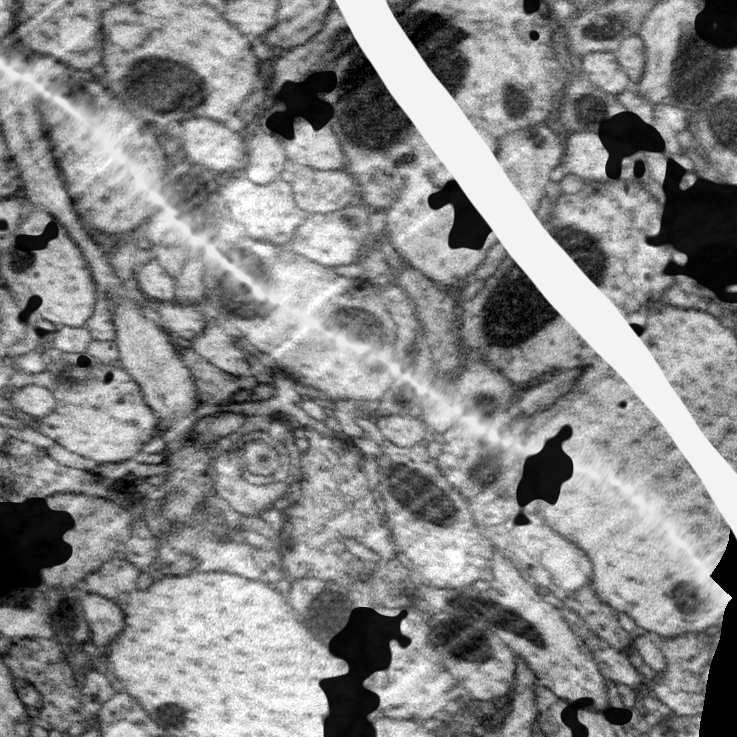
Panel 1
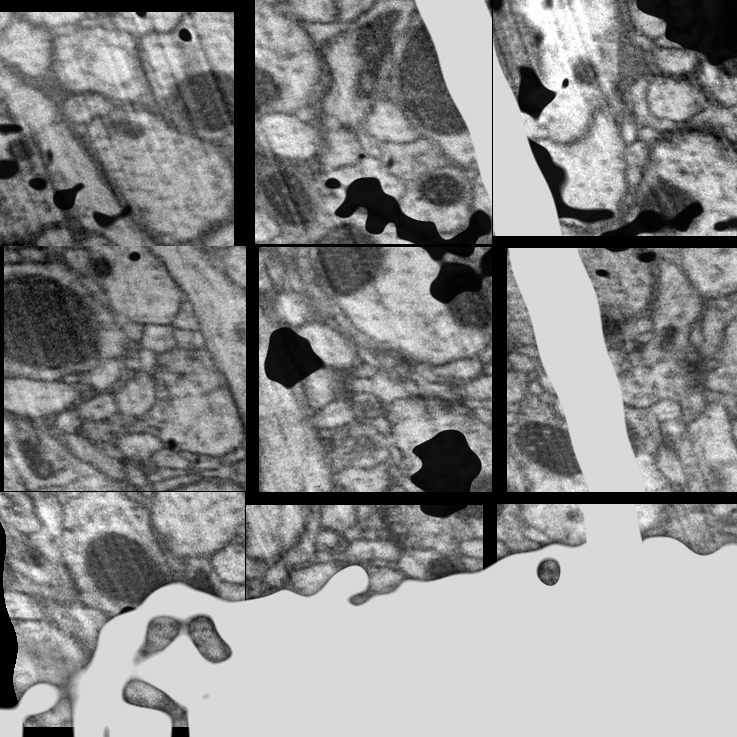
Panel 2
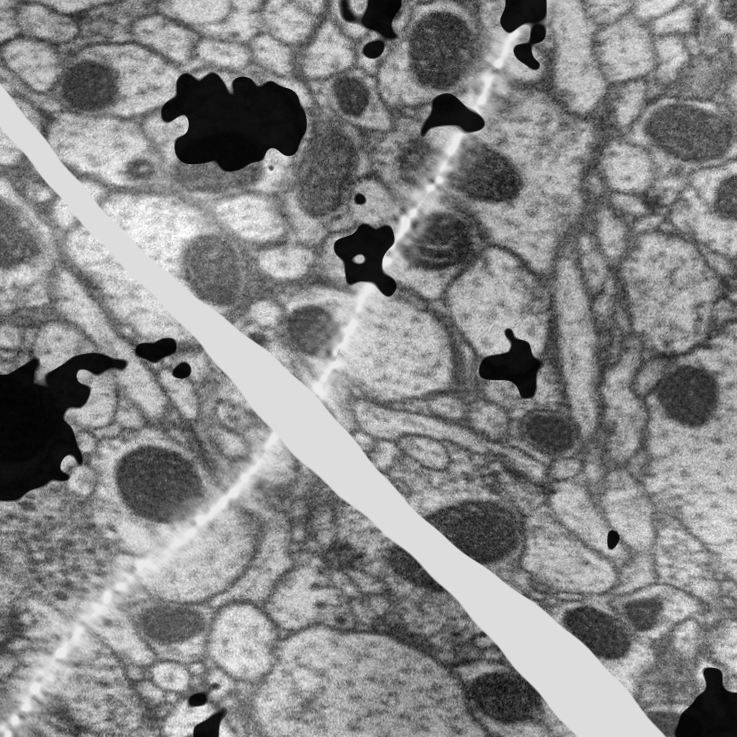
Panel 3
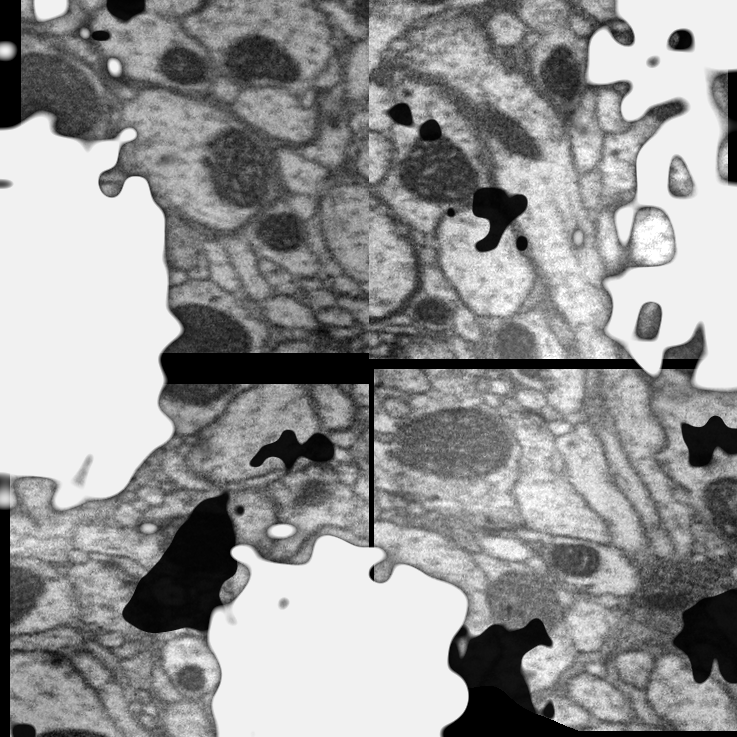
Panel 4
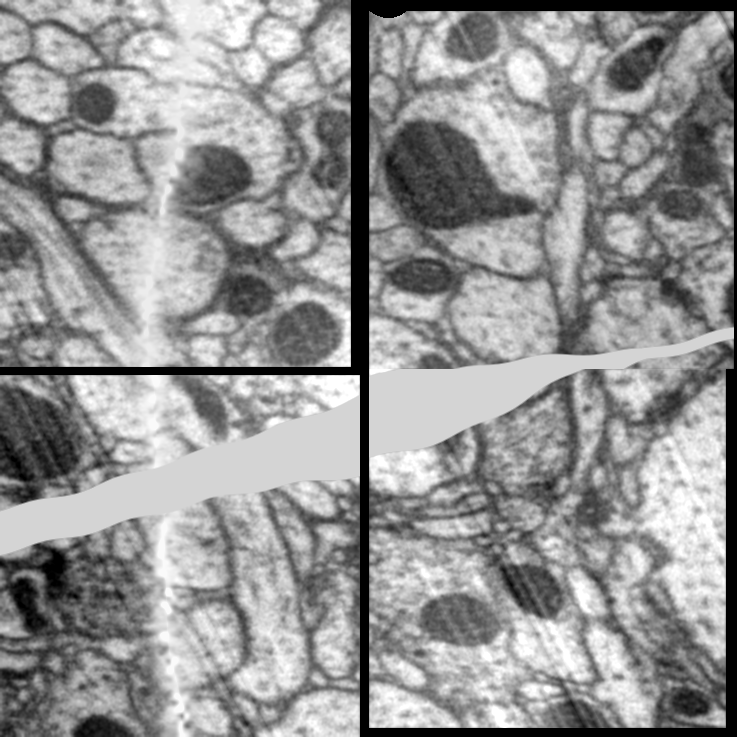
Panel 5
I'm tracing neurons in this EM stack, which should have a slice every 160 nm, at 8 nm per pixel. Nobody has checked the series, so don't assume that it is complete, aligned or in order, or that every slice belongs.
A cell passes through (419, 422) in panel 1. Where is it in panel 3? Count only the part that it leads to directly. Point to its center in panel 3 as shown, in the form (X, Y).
(432, 454)

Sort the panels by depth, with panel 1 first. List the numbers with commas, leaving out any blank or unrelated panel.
1, 2, 5, 3, 4

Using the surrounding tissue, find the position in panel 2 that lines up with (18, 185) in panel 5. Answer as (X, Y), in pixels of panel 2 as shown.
(28, 86)

